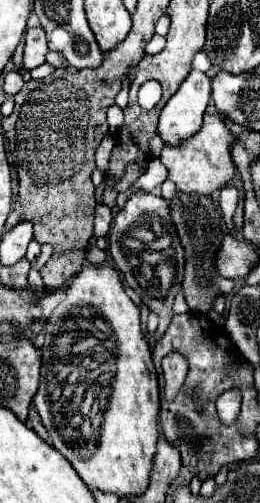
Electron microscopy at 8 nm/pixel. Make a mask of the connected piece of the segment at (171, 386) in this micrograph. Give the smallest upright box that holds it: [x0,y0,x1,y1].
[162,352,188,400]

